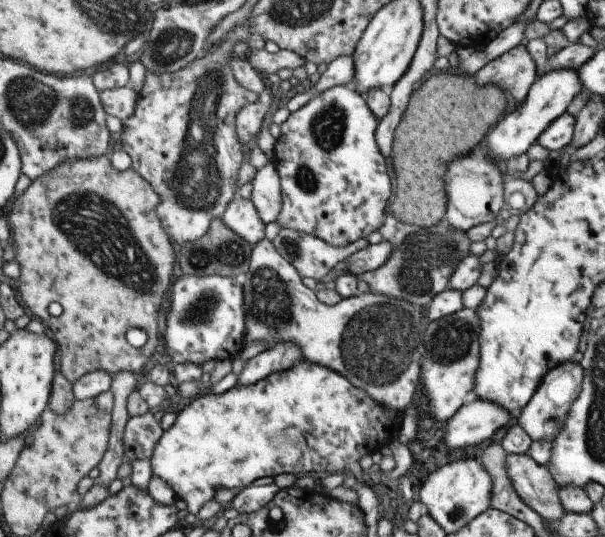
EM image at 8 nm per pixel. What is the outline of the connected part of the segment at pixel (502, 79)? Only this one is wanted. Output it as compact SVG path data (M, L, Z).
M519 45L483 65L472 78L475 85L505 89L517 101L523 102L536 79L536 68L526 49Z

